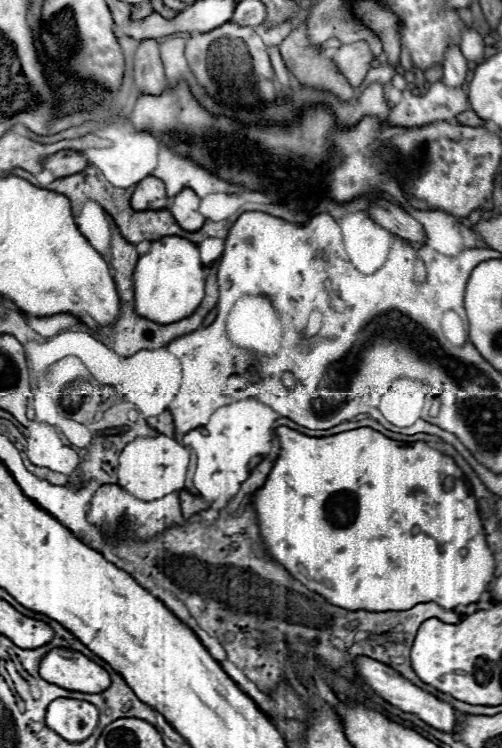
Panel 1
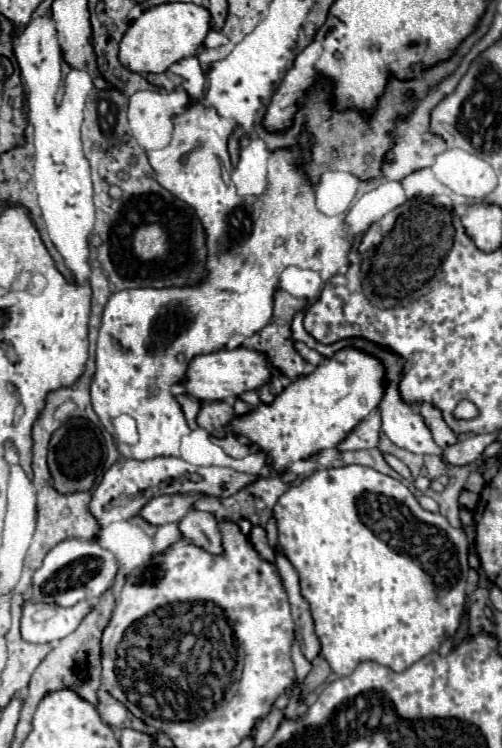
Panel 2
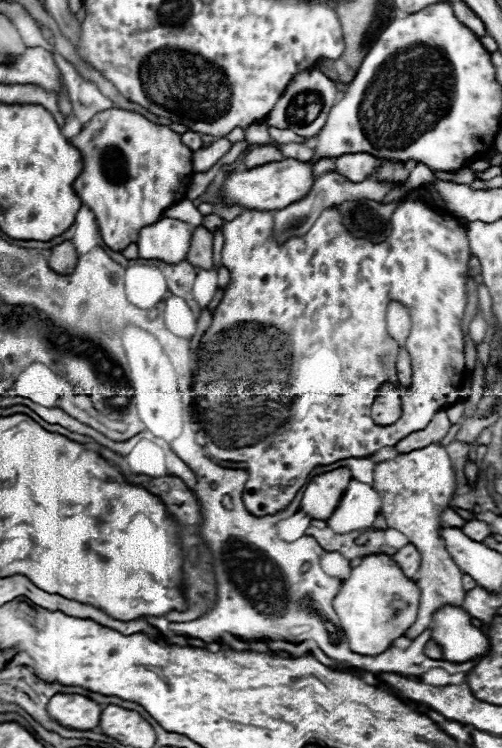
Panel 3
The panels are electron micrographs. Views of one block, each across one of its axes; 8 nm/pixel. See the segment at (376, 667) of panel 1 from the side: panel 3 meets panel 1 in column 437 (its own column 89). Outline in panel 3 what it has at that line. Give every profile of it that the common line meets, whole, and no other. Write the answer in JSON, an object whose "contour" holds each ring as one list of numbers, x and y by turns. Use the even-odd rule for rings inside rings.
{"contour":[[54,694,48,702,48,714,62,726,90,730,98,726,102,706,80,694]]}

